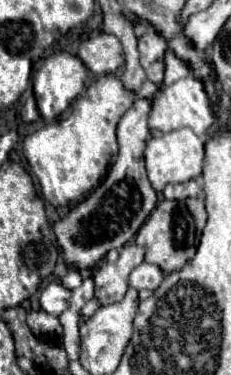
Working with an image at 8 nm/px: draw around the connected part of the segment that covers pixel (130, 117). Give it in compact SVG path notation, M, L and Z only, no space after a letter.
M154 97L150 99L136 99L134 105L122 115L118 121L118 157L110 167L106 179L76 207L68 211L66 217L58 219L52 225L56 235L56 245L62 249L64 263L68 269L92 269L98 265L110 249L122 249L156 207L156 191L152 189L146 169L144 169L144 147L150 135L148 129L148 109Z

